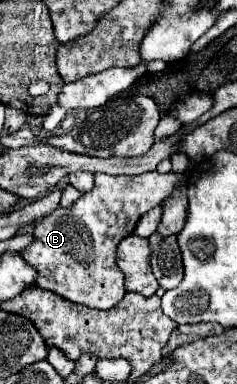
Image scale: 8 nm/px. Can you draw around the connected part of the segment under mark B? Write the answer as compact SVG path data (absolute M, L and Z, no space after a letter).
M149 171L143 175L95 175L95 187L83 193L69 209L55 209L33 229L33 243L25 247L21 257L37 269L37 287L53 291L67 301L95 309L115 307L123 295L123 273L115 263L117 243L131 235L137 221L159 205L179 185L181 173L161 175Z

